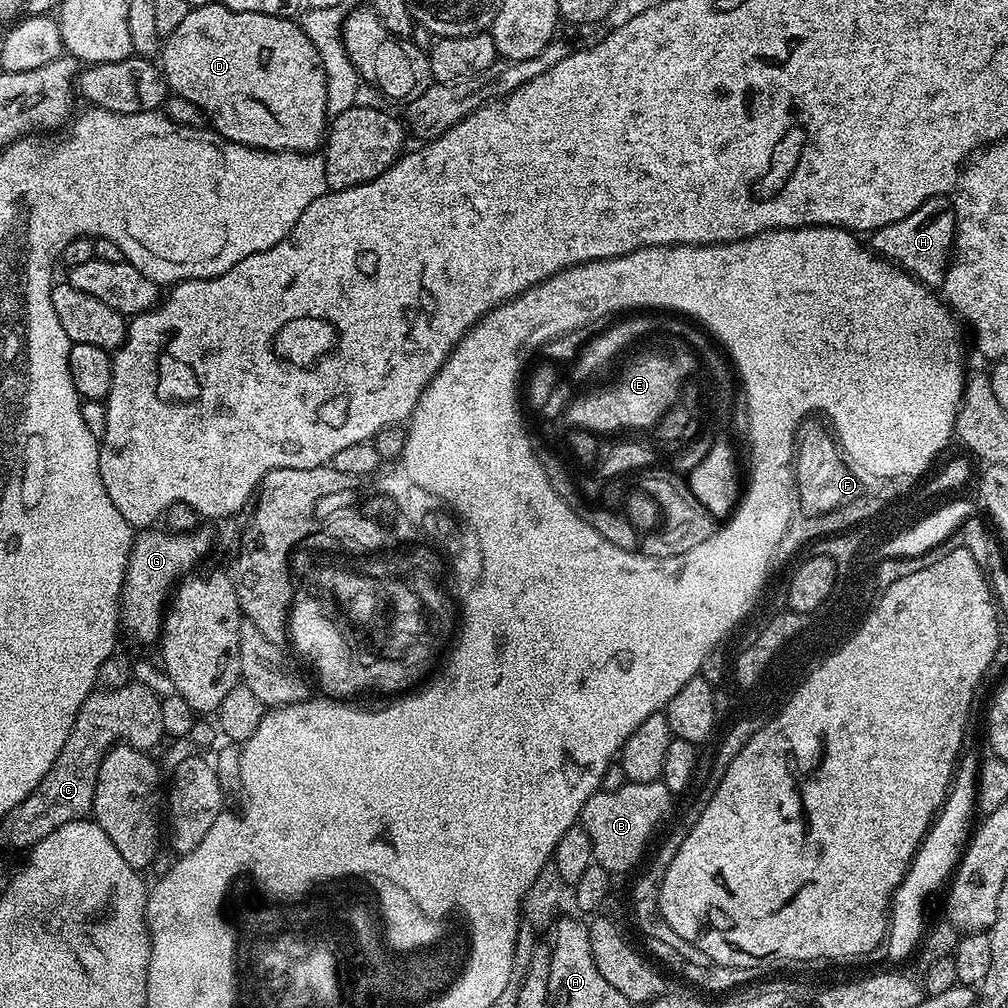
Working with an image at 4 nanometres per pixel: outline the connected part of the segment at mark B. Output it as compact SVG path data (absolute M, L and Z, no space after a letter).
M660 780L637 784L625 782L618 790L601 790L593 794L580 811L582 826L586 834L590 834L593 861L601 864L610 874L630 871L639 862L652 831L667 814L672 800L673 793Z

